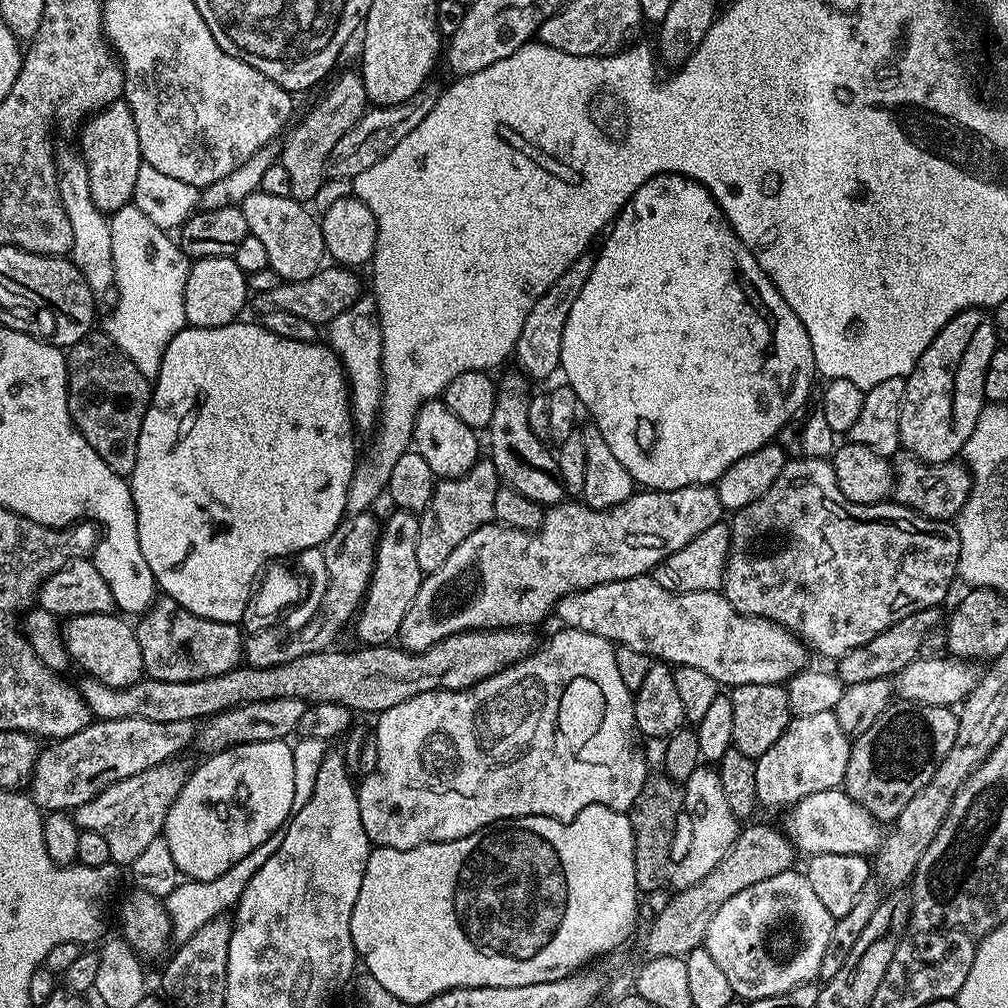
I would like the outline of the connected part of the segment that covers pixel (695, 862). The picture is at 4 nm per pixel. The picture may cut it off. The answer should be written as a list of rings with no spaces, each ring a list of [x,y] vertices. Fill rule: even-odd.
[[[701,766],[690,774],[690,778],[683,785],[684,806],[686,816],[692,819],[692,841],[688,844],[688,853],[677,859],[674,864],[674,880],[680,888],[688,888],[691,884],[702,882],[736,841],[742,827],[741,821],[734,814],[730,814],[730,806],[726,803],[726,793],[722,791],[722,782],[718,778],[715,767]]]

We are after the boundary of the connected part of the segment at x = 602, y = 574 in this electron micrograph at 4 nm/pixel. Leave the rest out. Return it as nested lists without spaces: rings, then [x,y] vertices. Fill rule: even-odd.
[[[697,486],[669,492],[640,490],[613,508],[591,508],[583,502],[553,504],[545,511],[544,520],[535,532],[506,528],[499,522],[482,526],[474,530],[438,570],[425,575],[410,610],[406,610],[406,618],[402,618],[399,647],[421,652],[459,632],[536,626],[532,624],[553,615],[556,605],[566,594],[606,582],[649,575],[667,556],[698,538],[702,530],[710,530],[710,526],[721,523],[723,516],[720,515],[725,512],[715,487]]]

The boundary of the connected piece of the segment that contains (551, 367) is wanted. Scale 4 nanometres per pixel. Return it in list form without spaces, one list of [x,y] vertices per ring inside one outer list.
[[[591,255],[579,256],[564,271],[562,278],[558,278],[558,282],[554,282],[554,286],[550,286],[550,290],[546,290],[546,294],[542,294],[542,298],[538,298],[538,302],[534,302],[534,310],[530,310],[530,314],[526,314],[522,334],[518,334],[514,361],[516,360],[517,366],[521,368],[519,371],[529,381],[544,380],[552,371],[555,373],[559,369],[562,354],[562,330],[566,330],[566,318],[570,318],[570,309],[574,306],[578,294],[582,294],[582,286],[586,286],[586,282],[590,278],[592,262]]]

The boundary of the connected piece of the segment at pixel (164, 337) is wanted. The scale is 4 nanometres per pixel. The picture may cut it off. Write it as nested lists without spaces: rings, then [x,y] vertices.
[[[127,204],[111,213],[108,225],[110,242],[114,246],[114,296],[120,301],[112,312],[112,321],[106,325],[106,331],[108,337],[122,350],[122,354],[126,354],[126,358],[130,358],[130,362],[134,362],[134,366],[138,366],[144,377],[152,382],[160,375],[162,354],[166,346],[172,341],[174,334],[186,327],[184,295],[190,260],[184,255],[179,243],[173,237],[171,240],[168,237],[171,235],[165,229],[154,226],[154,222],[150,222],[150,218],[146,218],[146,214],[142,214],[142,210],[138,210],[136,204]]]

